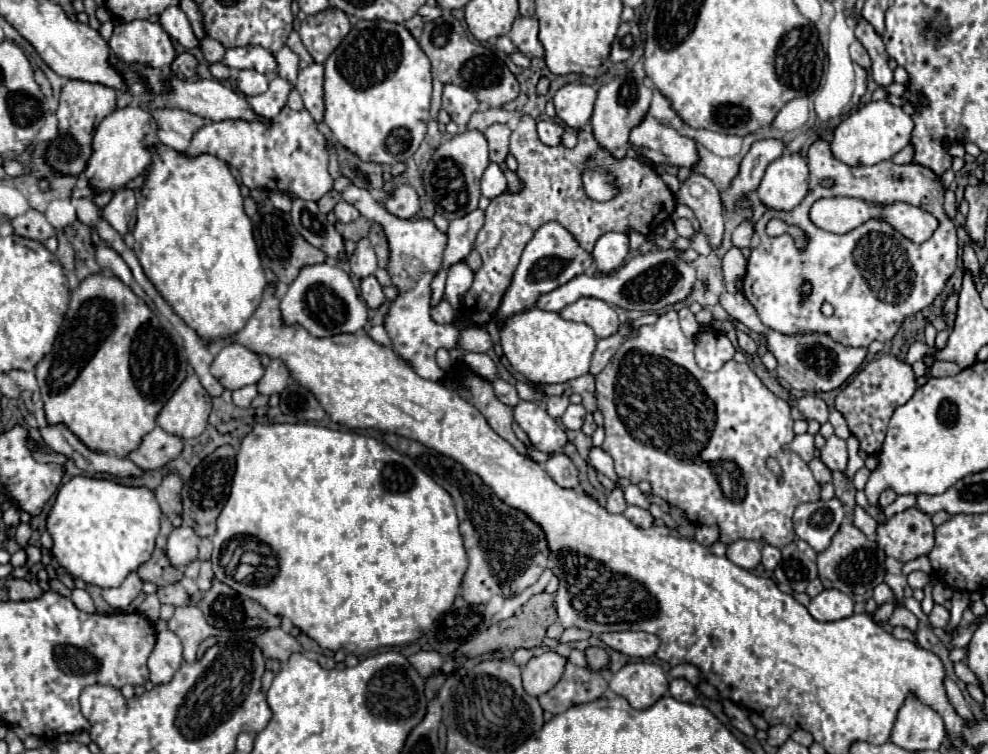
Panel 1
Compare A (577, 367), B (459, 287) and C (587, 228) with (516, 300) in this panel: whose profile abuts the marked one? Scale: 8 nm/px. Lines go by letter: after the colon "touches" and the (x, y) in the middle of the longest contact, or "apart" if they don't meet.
A: touches (516, 314)
B: apart
C: touches (526, 245)

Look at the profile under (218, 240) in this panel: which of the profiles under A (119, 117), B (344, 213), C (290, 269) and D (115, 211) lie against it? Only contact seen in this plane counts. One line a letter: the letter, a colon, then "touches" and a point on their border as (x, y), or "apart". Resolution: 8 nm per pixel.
A: touches (152, 156)
B: apart
C: touches (256, 244)
D: touches (136, 201)

